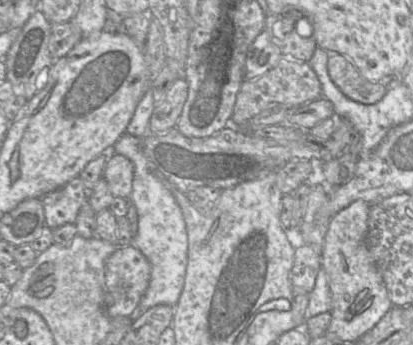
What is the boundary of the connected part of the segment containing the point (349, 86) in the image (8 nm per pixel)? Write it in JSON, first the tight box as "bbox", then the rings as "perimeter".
{"bbox":[327,53,387,104],"perimeter":[[[340,53],[329,55],[327,67],[334,84],[345,96],[356,102],[375,104],[387,92],[384,82],[371,82],[365,79],[352,61]]]}

